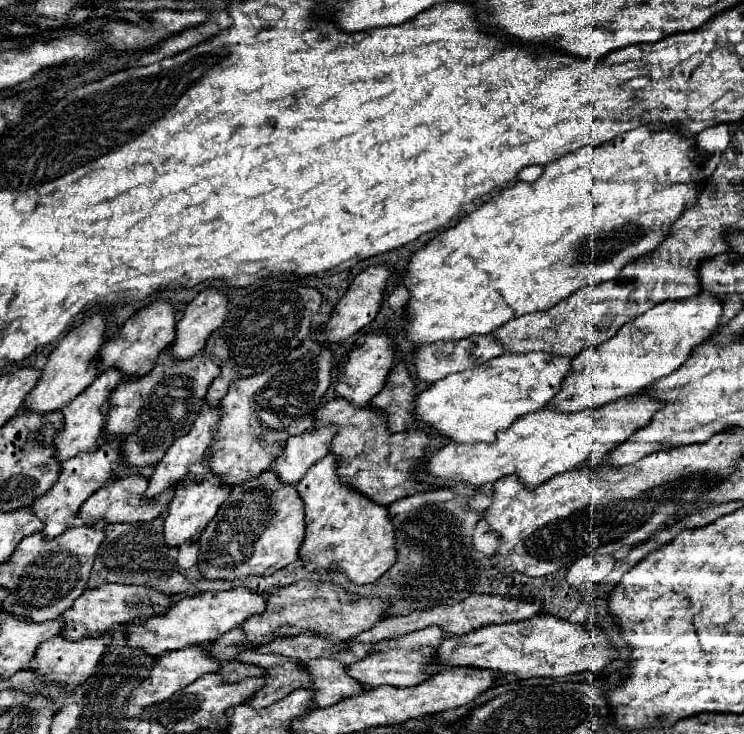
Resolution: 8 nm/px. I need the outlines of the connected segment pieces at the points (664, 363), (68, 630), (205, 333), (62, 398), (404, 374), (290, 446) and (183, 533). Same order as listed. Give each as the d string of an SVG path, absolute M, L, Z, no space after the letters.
M701 292L689 300L661 302L653 306L649 312L625 324L617 336L605 340L605 344L577 354L571 360L571 370L563 378L561 390L549 400L547 408L557 408L559 412L593 410L641 392L653 380L675 372L695 346L713 336L721 312L721 302L709 292Z
M105 584L105 586L99 586L99 588L85 590L73 602L73 606L67 608L61 614L61 620L65 620L61 636L69 638L69 640L101 636L111 626L127 624L127 622L133 622L133 620L145 620L145 618L151 618L151 616L165 614L169 606L171 606L169 596L161 594L161 592L155 592L151 588L123 586L123 584Z
M215 288L203 290L175 326L175 340L171 344L173 360L189 360L205 348L209 334L225 322L227 298Z
M93 316L87 322L83 322L79 328L73 328L49 354L47 364L41 370L37 386L29 392L29 396L23 402L23 408L33 410L37 414L49 414L55 410L61 410L65 404L69 404L85 386L89 386L97 376L97 354L105 342L105 318Z
M401 362L389 372L385 388L369 402L369 408L387 414L389 432L403 432L413 420L415 396L417 396L415 384L405 364Z
M321 426L319 430L303 432L287 440L283 454L273 464L273 472L279 476L283 486L297 484L317 460L329 454L329 444L335 436L333 432L335 428Z
M185 480L181 484L181 488L175 488L175 496L169 502L169 510L167 510L167 518L163 524L163 536L165 536L165 544L167 546L175 546L179 548L183 542L197 542L197 538L201 536L201 532L205 530L205 526L209 524L209 520L213 520L213 516L217 514L219 506L227 500L231 488L221 486L217 480L207 480L201 484L195 484L191 480Z

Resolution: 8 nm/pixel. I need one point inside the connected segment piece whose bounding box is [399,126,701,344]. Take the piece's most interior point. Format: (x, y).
(527, 248)

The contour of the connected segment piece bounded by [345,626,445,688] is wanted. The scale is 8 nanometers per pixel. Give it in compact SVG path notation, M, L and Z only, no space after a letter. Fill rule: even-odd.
M429 626L421 632L381 640L373 646L373 650L363 660L349 664L345 668L349 668L349 674L353 676L353 680L357 680L363 688L377 688L377 686L385 686L385 684L397 686L397 688L415 686L415 684L419 684L431 676L431 670L427 670L425 660L427 662L433 660L433 652L439 648L439 644L443 640L445 640L445 636L443 636L441 628Z

